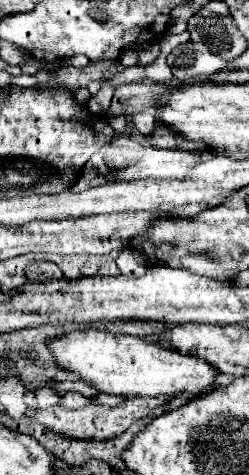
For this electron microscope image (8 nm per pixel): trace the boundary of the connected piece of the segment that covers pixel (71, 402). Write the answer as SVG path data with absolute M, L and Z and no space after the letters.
M73 392L73 394L65 394L65 398L59 402L61 406L67 406L67 408L81 408L81 406L89 406L91 404L91 398L83 398L81 394L77 394L77 392Z

